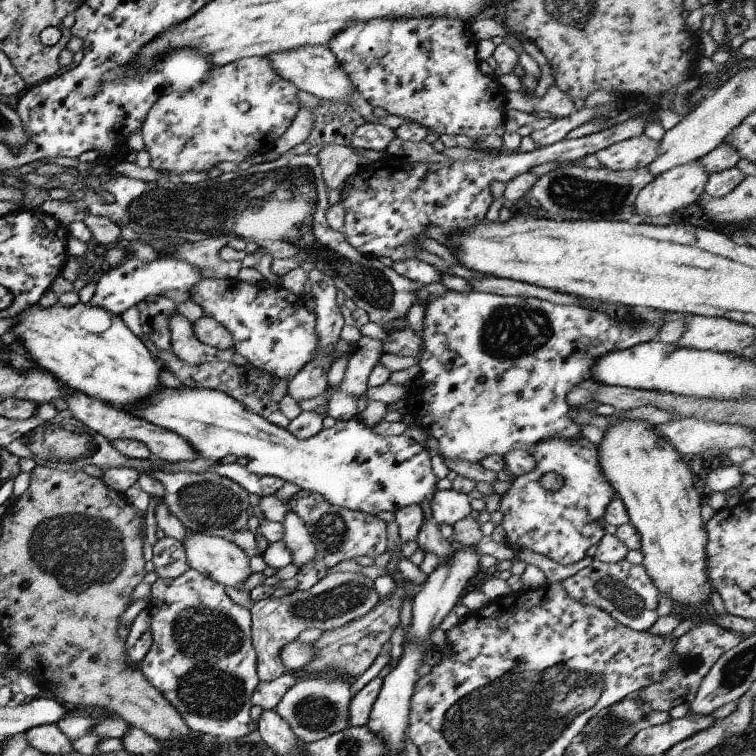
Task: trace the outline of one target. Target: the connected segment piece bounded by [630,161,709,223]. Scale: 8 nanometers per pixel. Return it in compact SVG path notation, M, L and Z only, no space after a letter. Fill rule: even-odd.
M689 161L658 174L637 193L634 200L634 214L630 220L649 223L649 216L669 215L677 208L693 204L697 200L697 196L704 191L704 184L708 176L708 172L699 164L699 161Z

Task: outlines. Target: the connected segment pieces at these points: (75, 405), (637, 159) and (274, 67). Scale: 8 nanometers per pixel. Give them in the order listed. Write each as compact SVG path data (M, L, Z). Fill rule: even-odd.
M68 388L67 391L64 391L63 400L67 403L67 408L74 419L77 419L93 432L100 434L103 438L106 438L108 443L117 439L134 440L144 444L150 450L151 457L155 456L155 458L161 461L167 461L168 463L188 461L199 457L196 451L189 446L189 443L185 442L183 438L177 436L174 432L152 425L143 419L138 419L123 410L91 398L88 395L73 392L73 390L69 390Z
M646 135L631 137L598 150L594 155L601 168L612 171L628 171L646 167L655 160L659 141Z
M305 45L296 49L285 49L281 52L271 53L268 58L271 70L287 82L295 86L296 90L303 90L307 94L313 94L315 98L328 101L341 101L347 103L356 89L350 81L350 77L336 62L334 54L325 46Z

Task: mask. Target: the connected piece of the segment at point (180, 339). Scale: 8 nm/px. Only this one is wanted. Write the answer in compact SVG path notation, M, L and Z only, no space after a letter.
M177 311L170 316L168 327L170 330L170 350L179 360L187 364L198 365L211 361L229 362L232 358L236 358L231 348L216 349L199 342L194 337L192 323Z

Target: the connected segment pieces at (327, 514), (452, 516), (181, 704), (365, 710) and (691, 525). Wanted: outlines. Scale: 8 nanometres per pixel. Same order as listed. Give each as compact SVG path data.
M299 489L293 494L289 498L288 504L291 505L291 510L303 521L305 530L309 533L311 542L316 548L313 560L299 568L298 573L294 576L297 581L294 590L307 591L325 574L326 570L335 566L337 562L359 558L359 556L374 558L384 552L388 546L385 523L374 515L331 505L320 494L303 489Z
M451 488L436 490L429 504L431 518L436 522L437 526L440 524L441 526L445 524L452 526L460 518L466 517L471 510L469 507L469 497Z
M188 568L177 578L158 578L150 588L145 609L150 616L152 641L139 662L146 681L180 714L192 735L223 737L229 742L245 738L256 729L250 717L250 698L259 681L250 639L250 612L231 601L219 583L194 568Z
M374 677L351 696L347 707L347 727L360 727L366 724L381 683L381 679Z
M621 419L603 430L603 438L601 442L596 446L597 451L597 462L603 476L608 480L611 488L614 490L615 496L623 503L625 507L628 522L636 528L636 531L640 536L640 551L642 552L643 558L641 564L645 569L645 572L649 575L649 578L653 581L653 584L657 587L660 594L666 594L669 598L674 600L674 606L676 610L679 610L677 604L685 604L685 606L698 607L701 602L708 598L710 588L712 588L706 569L706 556L705 556L705 545L707 537L705 534L704 523L699 517L699 508L701 504L700 495L697 494L693 486L693 478L691 477L690 470L687 468L685 463L681 461L681 455L673 448L673 445L668 443L668 440L659 433L654 431L654 428L649 423L640 420Z

